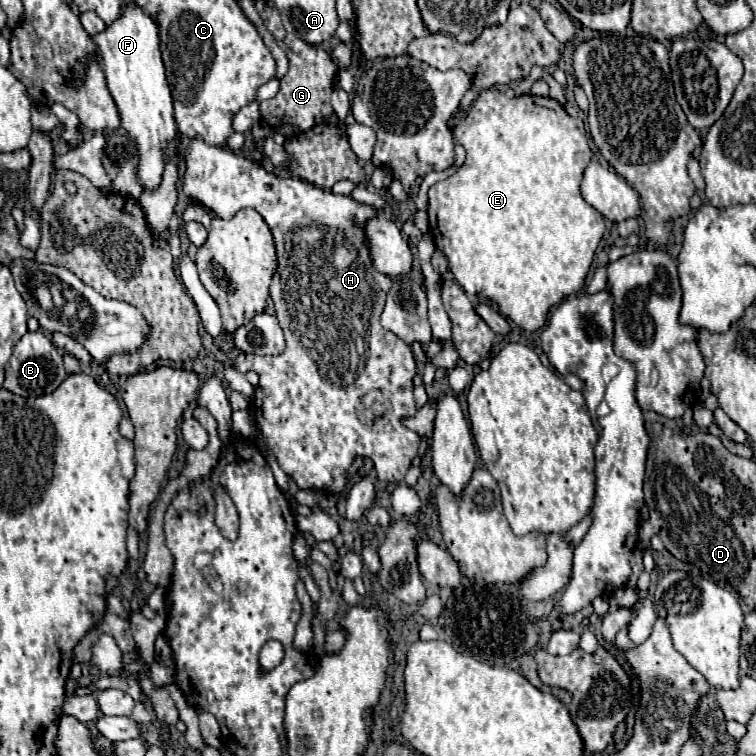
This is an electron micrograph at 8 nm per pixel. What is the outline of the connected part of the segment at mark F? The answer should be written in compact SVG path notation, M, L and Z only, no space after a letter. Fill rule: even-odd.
M136 1L122 7L120 17L102 33L92 36L100 49L106 83L118 105L122 127L136 141L140 155L138 179L144 189L156 189L164 173L164 149L176 139L176 123L172 109L172 93L166 81L166 71L160 53L160 27Z

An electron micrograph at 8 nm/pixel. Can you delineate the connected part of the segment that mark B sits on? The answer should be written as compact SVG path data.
M41 329L28 331L16 345L14 353L6 365L6 381L4 389L20 395L20 397L38 397L52 393L62 381L66 379L66 371L62 365L62 355L56 349L56 345L50 341L50 335L46 335Z

